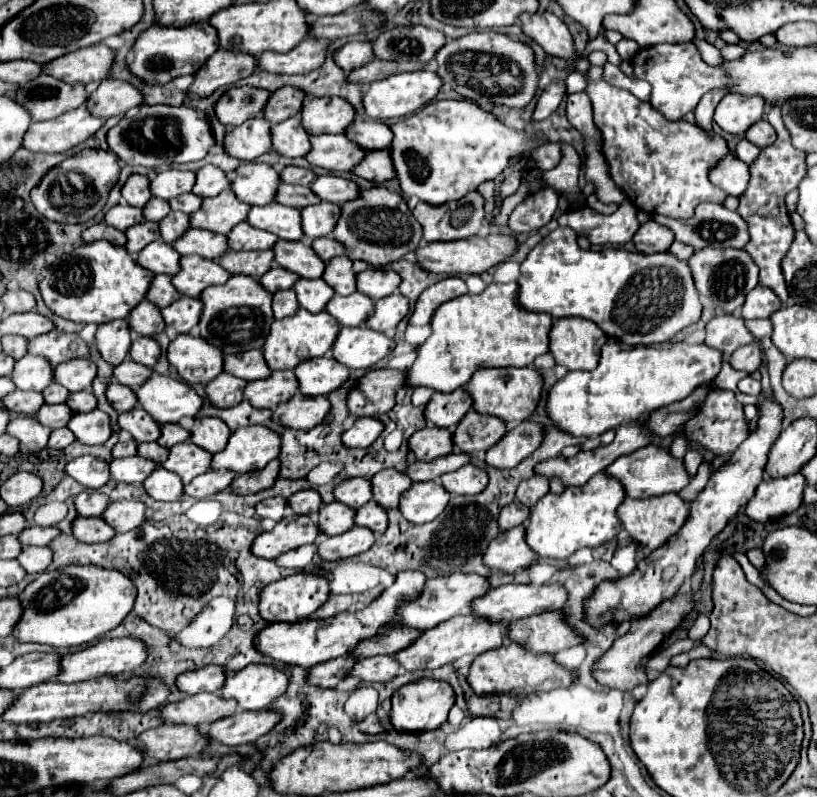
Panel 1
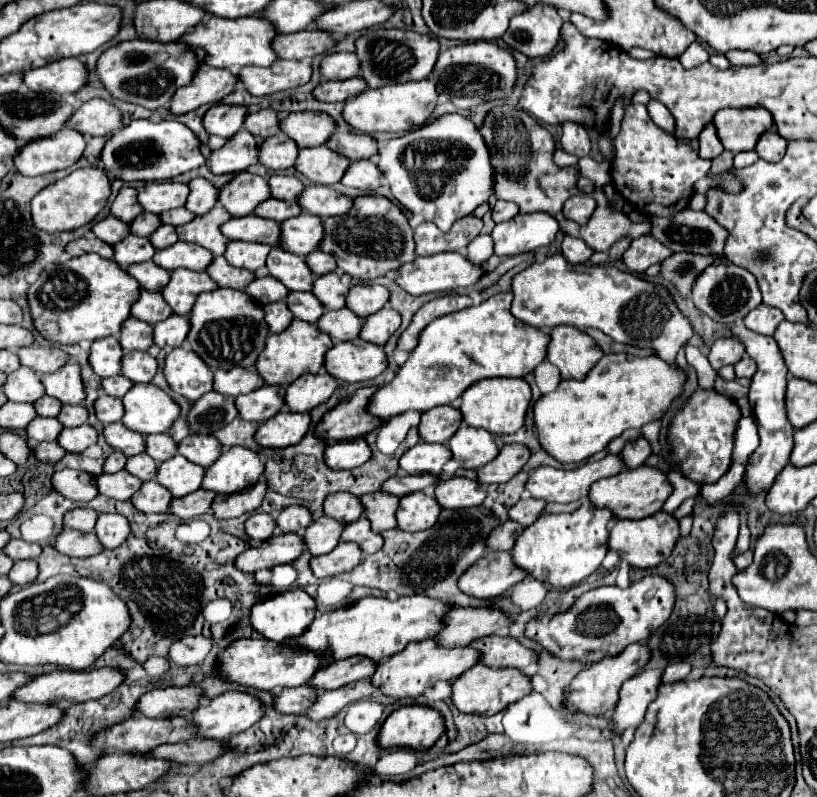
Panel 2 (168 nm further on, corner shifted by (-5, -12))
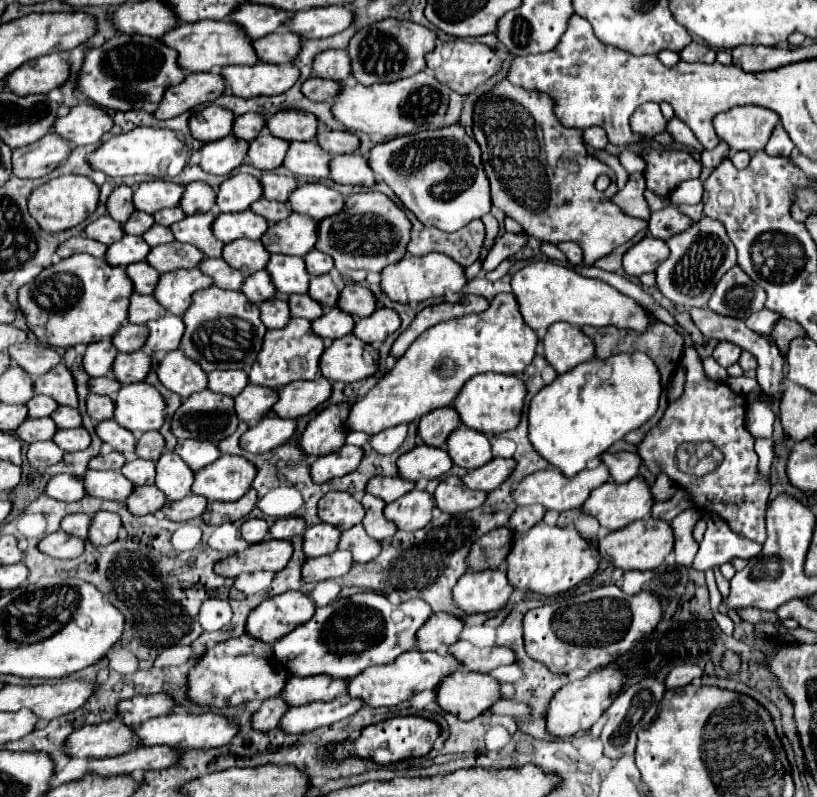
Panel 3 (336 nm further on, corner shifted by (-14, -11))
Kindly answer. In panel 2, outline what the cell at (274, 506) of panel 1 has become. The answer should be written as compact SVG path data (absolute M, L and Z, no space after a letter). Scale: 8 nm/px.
M251 514L249 520L245 522L245 530L253 540L267 540L271 538L273 530L275 530L275 518L271 514Z

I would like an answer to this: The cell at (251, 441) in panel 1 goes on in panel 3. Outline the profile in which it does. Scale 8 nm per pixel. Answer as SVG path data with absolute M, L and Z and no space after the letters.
M220 455L214 463L200 469L192 483L192 493L208 501L236 501L256 477L256 467L238 455Z

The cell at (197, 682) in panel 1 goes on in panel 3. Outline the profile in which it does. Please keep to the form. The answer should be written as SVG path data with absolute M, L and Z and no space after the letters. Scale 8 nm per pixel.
M156 693L156 695L136 695L132 699L120 701L116 711L122 717L124 725L134 727L136 723L144 723L152 717L168 715L172 707L174 707L174 701L168 695Z

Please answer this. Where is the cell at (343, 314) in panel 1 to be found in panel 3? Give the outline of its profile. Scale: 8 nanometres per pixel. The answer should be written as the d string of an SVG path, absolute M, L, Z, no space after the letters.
M338 307L330 309L326 315L312 321L312 331L324 341L334 341L338 337L344 337L352 333L352 327L354 327L354 317L340 311Z

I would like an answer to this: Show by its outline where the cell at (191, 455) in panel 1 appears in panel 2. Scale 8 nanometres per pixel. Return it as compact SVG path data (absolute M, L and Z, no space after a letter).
M177 454L159 466L157 482L165 486L173 494L173 498L181 498L199 490L203 476L205 476L205 468L191 464L191 460Z

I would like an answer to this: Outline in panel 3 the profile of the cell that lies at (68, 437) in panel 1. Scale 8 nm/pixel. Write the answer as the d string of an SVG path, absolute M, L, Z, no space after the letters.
M54 441L32 443L26 451L26 459L28 459L30 467L34 467L34 469L46 469L46 467L58 463L62 457L64 457L64 451Z

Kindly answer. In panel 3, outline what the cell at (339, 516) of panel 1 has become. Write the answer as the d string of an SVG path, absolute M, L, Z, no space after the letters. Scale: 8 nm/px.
M318 523L318 525L310 527L302 539L304 555L306 557L322 557L322 555L336 551L340 533L342 531L338 531L336 527L328 525L328 523Z

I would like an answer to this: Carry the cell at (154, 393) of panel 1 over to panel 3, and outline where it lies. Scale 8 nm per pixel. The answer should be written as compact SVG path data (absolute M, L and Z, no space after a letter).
M132 383L120 387L114 401L114 421L132 433L156 431L166 417L166 403L148 383Z

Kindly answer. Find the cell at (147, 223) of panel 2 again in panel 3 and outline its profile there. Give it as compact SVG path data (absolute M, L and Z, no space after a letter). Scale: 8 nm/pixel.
M134 211L130 215L130 219L126 223L122 223L124 231L130 233L130 235L142 235L146 229L150 229L154 225L154 219L152 215L144 213L144 211Z

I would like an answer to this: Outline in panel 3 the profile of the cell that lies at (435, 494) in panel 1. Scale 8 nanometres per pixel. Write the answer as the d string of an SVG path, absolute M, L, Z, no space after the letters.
M412 489L404 497L384 507L384 517L400 531L418 531L432 521L434 499L422 489Z

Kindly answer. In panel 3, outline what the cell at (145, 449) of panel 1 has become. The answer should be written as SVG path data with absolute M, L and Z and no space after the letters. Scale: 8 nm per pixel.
M134 459L130 463L126 463L122 467L122 473L126 475L126 479L132 481L134 487L138 485L152 485L154 477L156 477L156 469L152 461L144 461L144 459Z

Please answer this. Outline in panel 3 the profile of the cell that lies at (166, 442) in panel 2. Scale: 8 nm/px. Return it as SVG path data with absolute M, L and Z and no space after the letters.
M146 431L136 441L136 457L156 461L164 453L164 437L158 431Z

